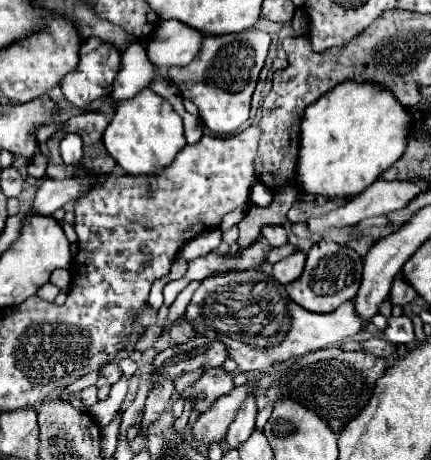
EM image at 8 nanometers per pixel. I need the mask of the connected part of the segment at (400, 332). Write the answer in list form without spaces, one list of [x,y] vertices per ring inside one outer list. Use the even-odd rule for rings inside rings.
[[[391,316],[389,326],[383,330],[385,340],[393,344],[413,344],[415,342],[415,332],[413,332],[413,322],[409,316]]]

